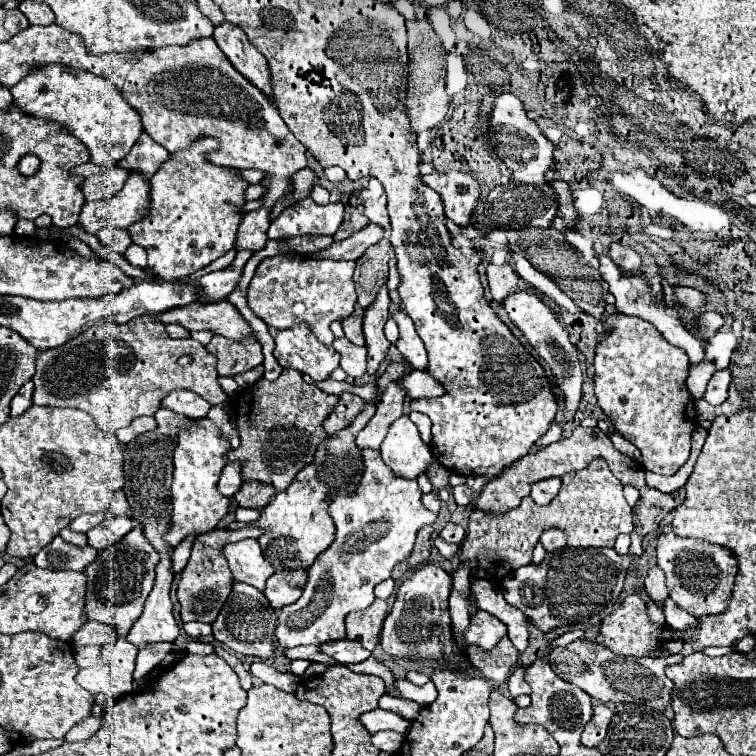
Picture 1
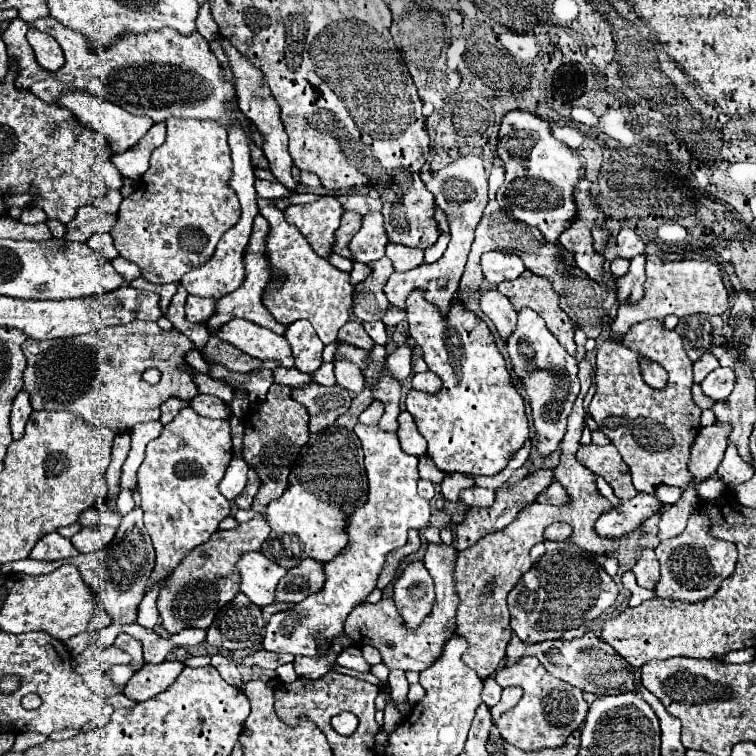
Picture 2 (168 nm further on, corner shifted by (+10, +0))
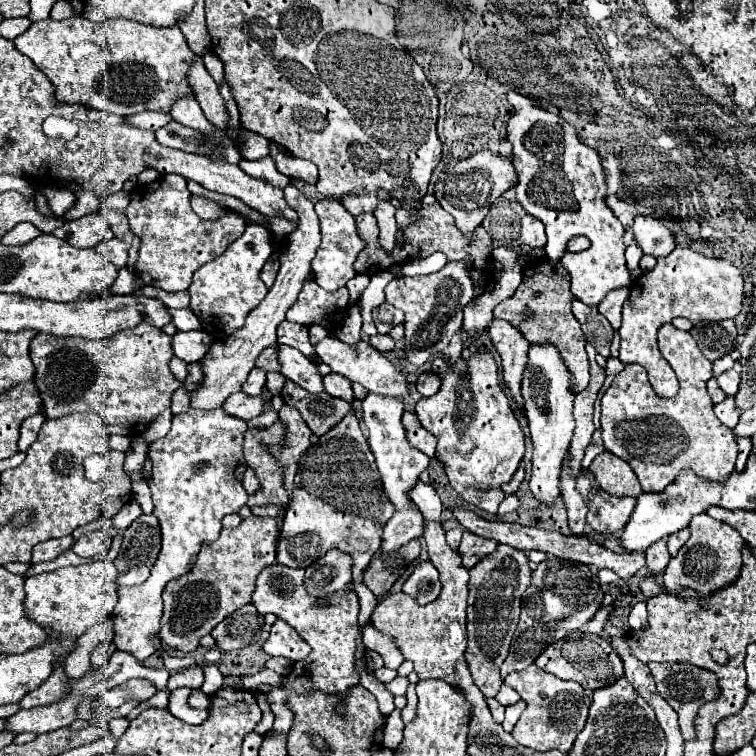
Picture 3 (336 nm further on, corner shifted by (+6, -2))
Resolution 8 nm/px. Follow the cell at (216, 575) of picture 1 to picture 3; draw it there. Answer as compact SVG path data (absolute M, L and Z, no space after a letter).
M249 517L243 519L235 529L222 528L215 543L201 549L193 569L165 585L163 591L163 617L159 637L165 645L179 651L195 651L199 647L199 637L213 631L227 615L237 611L241 605L251 603L251 593L255 589L255 579L265 565L275 563L279 529L273 517Z

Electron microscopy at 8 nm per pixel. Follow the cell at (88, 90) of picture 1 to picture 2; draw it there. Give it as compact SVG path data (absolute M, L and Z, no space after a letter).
M73 91L73 93L69 93L69 95L63 95L57 103L59 103L61 107L67 107L69 111L73 111L81 125L103 133L103 135L109 139L109 145L111 145L113 153L123 153L123 151L127 151L129 147L133 147L133 145L151 129L151 125L153 125L153 119L149 119L149 117L145 117L145 115L139 115L139 117L137 117L137 115L131 115L131 113L127 113L125 109L121 109L119 105L109 103L109 101L103 101L103 99L99 99L97 95L91 95L91 93Z

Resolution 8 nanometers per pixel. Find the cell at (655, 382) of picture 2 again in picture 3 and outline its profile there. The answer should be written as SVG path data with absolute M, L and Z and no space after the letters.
M673 249L667 257L657 257L653 271L631 281L629 299L623 305L623 323L619 327L623 363L639 363L645 367L649 383L659 397L673 397L679 389L677 375L657 349L657 329L673 317L685 317L691 323L733 319L741 311L743 277L741 271L723 259L709 259L691 249Z

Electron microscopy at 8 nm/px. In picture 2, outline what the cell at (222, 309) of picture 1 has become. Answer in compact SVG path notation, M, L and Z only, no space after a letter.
M233 319L221 327L217 337L233 343L235 347L249 353L251 357L257 357L261 361L277 359L281 367L293 369L293 353L291 353L289 341L265 327L255 325L253 321Z

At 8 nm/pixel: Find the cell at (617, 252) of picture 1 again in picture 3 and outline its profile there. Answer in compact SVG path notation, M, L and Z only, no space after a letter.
M637 215L635 223L633 223L633 233L635 233L637 245L641 247L641 251L645 255L653 255L653 257L663 255L665 257L675 247L675 237L655 217Z

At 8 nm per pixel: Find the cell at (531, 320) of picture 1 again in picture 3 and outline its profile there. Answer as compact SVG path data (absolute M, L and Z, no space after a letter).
M531 343L529 361L521 383L521 395L525 401L525 413L529 419L531 441L533 441L533 473L529 479L529 487L533 495L547 505L553 503L553 499L559 495L561 463L565 459L575 429L575 419L571 413L575 393L571 391L571 387L573 387L573 375L565 365L561 353L553 345Z

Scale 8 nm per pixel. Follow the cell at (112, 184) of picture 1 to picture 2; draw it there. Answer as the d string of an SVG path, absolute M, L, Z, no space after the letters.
M107 191L107 195L105 197L101 197L101 199L97 199L95 201L95 207L99 209L99 211L105 211L107 215L117 215L117 211L119 211L119 205L121 205L121 193L119 191Z

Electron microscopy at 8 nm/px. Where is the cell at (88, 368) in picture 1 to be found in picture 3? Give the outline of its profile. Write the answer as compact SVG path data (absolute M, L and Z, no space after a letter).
M139 323L105 341L37 333L31 341L31 359L37 369L35 385L43 401L43 413L57 419L77 411L93 411L101 415L107 433L141 435L149 421L171 407L173 391L183 385L169 371L169 361L175 355L171 339L149 323Z

